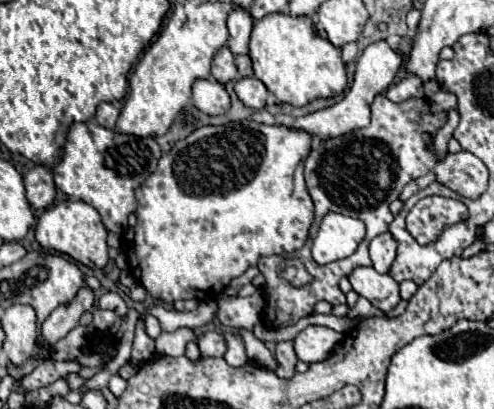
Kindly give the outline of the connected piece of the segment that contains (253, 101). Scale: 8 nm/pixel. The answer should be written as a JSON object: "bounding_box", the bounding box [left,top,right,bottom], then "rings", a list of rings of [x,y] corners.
{"bounding_box":[235,78,275,110],"rings":[[[241,78],[235,82],[235,94],[239,96],[239,100],[253,108],[253,110],[263,110],[266,105],[275,103],[275,96],[265,88],[263,82],[259,82],[257,78]]]}

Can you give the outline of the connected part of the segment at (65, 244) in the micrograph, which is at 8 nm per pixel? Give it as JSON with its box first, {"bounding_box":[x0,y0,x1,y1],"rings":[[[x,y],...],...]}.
{"bounding_box":[35,200,109,268],"rings":[[[61,200],[49,206],[37,220],[35,240],[47,248],[71,256],[75,262],[81,262],[89,268],[105,268],[109,262],[107,256],[107,230],[101,222],[99,212],[81,202],[81,200]]]}

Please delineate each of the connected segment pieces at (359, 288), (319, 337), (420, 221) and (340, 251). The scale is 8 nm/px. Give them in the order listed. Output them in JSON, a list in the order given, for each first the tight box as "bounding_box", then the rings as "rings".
[{"bounding_box":[349,268,399,312],"rings":[[[355,268],[349,274],[349,282],[359,296],[367,298],[373,306],[383,312],[389,312],[397,306],[399,298],[399,284],[391,280],[389,274],[379,274],[375,268]]]},{"bounding_box":[293,326,343,364],"rings":[[[307,326],[303,332],[299,332],[293,340],[295,354],[301,362],[315,364],[319,360],[327,360],[331,352],[341,344],[343,334],[323,328],[323,326]]]},{"bounding_box":[407,196,469,244],"rings":[[[429,196],[419,200],[407,214],[407,230],[421,244],[433,244],[445,228],[465,222],[469,218],[469,210],[463,202],[455,198]]]},{"bounding_box":[311,212,365,264],"rings":[[[327,212],[321,220],[311,254],[317,264],[329,264],[351,256],[365,238],[365,222],[345,214]]]}]

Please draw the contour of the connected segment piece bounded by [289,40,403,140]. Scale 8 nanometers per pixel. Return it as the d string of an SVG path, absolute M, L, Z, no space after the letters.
M379 40L371 46L367 46L357 62L357 70L355 70L355 78L353 78L353 84L351 88L347 90L345 98L339 100L337 104L325 108L325 110L319 110L319 112L313 112L313 114L307 114L303 118L295 118L289 128L291 130L301 130L301 132L307 132L309 136L313 138L319 138L319 140L329 140L329 138L341 138L345 134L351 134L353 130L359 130L359 128L365 128L369 126L371 122L371 104L373 104L373 98L387 90L389 84L393 82L397 70L401 68L403 64L403 58L401 54L397 54L395 50L391 50L387 46L387 42Z

